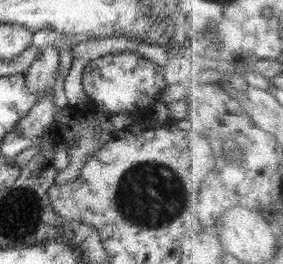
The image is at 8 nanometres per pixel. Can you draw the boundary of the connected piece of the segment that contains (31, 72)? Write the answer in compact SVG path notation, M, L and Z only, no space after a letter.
M48 46L40 51L40 57L24 72L26 87L30 92L44 92L54 86L59 70L59 48Z

